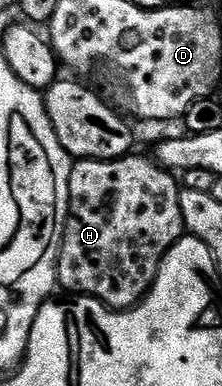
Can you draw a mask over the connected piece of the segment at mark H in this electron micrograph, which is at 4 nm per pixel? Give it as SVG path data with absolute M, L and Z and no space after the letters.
M129 153L123 159L77 159L70 173L68 219L64 222L56 277L59 286L68 290L65 292L90 295L109 309L134 307L147 295L166 253L186 231L182 187L177 176L161 167L155 158L143 159L136 154Z

